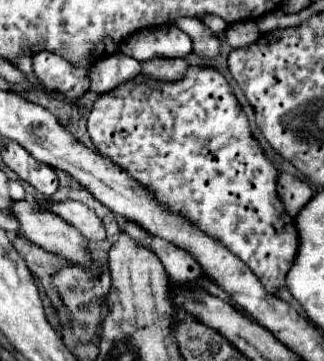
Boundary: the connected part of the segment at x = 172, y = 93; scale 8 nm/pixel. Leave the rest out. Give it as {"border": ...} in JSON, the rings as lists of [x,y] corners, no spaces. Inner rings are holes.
{"border":[[[191,68],[187,70],[185,78],[183,80],[177,80],[177,82],[159,82],[159,80],[153,80],[149,76],[135,76],[133,80],[129,80],[127,84],[121,84],[119,88],[113,88],[111,92],[105,92],[103,96],[97,98],[97,102],[93,104],[93,110],[89,114],[89,120],[87,120],[87,130],[89,130],[89,136],[93,140],[93,144],[97,146],[97,150],[105,156],[109,156],[115,164],[119,164],[121,168],[125,168],[137,182],[141,182],[143,186],[147,186],[165,206],[169,206],[171,212],[183,216],[191,224],[195,224],[200,230],[205,230],[207,234],[213,234],[215,240],[223,242],[229,250],[233,250],[233,254],[237,254],[253,272],[255,276],[261,280],[261,284],[265,286],[267,292],[275,294],[277,288],[285,286],[285,274],[289,272],[291,264],[293,264],[293,258],[295,258],[295,252],[297,252],[297,230],[295,230],[295,222],[293,218],[285,212],[279,196],[277,196],[277,170],[275,166],[267,160],[263,148],[259,146],[259,142],[251,136],[251,130],[249,130],[249,122],[247,122],[247,116],[243,114],[233,90],[229,88],[227,80],[213,68]]]}

